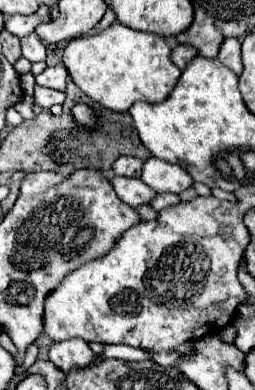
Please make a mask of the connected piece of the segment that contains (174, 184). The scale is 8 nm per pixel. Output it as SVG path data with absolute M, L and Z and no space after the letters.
M154 156L144 162L140 180L156 192L174 192L174 194L190 188L194 182L182 166L158 160Z

